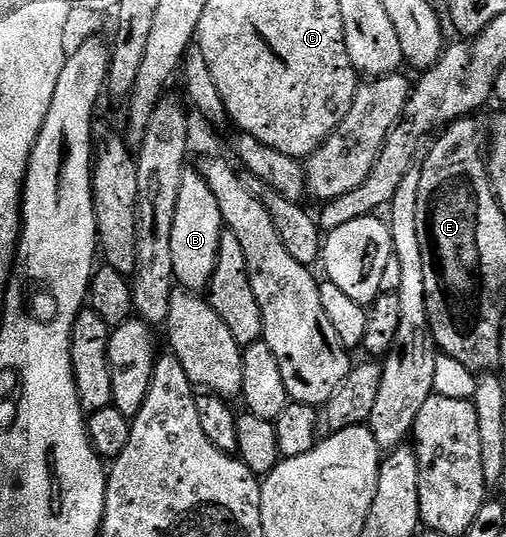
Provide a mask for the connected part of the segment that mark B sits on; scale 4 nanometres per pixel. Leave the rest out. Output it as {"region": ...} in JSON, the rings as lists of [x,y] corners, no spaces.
{"region":[[[186,170],[183,185],[179,185],[179,205],[175,209],[175,225],[171,225],[173,278],[186,292],[204,292],[212,282],[217,269],[221,236],[225,230],[225,218],[219,213],[219,201],[215,201],[211,185],[207,185],[200,170]]]}

